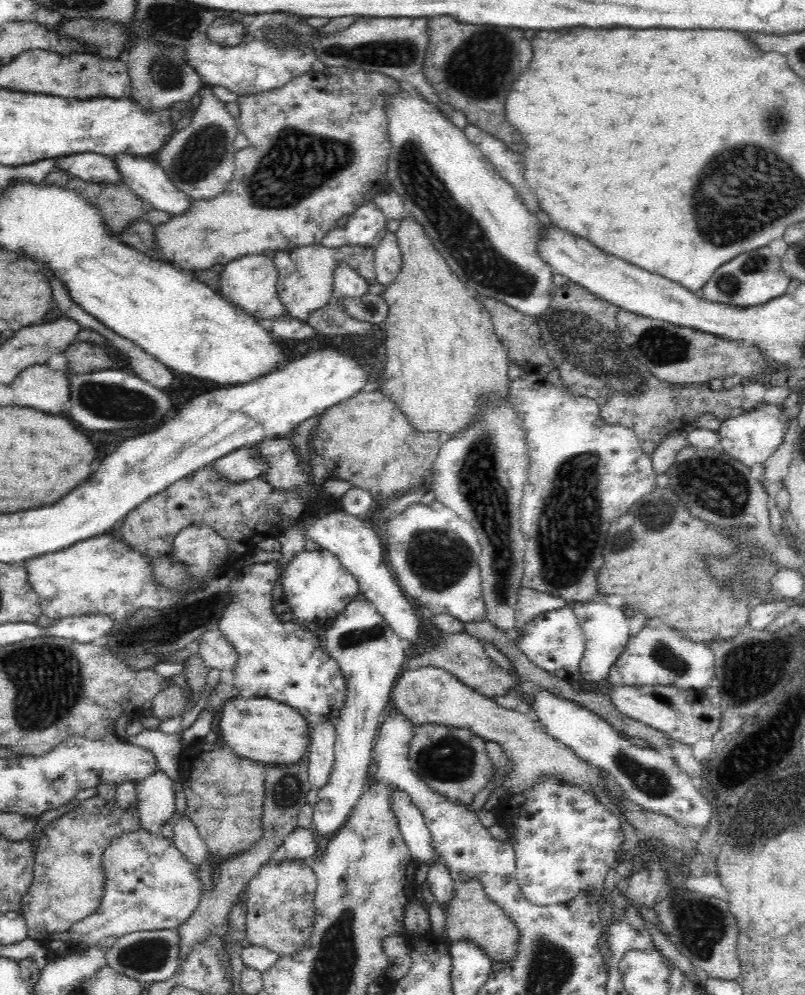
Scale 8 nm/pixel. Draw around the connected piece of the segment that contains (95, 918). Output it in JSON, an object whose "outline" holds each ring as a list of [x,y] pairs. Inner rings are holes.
{"outline":[[[142,828],[111,840],[102,857],[105,885],[99,908],[91,916],[86,916],[86,919],[75,923],[72,928],[47,936],[47,948],[50,948],[51,959],[64,958],[84,950],[86,946],[103,946],[109,949],[116,944],[118,938],[129,932],[180,928],[196,912],[201,894],[204,892],[197,867],[186,860],[187,858],[173,844],[173,840],[166,839],[162,835],[155,836]]]}

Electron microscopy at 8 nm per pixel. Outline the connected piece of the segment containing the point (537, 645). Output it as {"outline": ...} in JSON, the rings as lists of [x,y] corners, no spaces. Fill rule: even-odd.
{"outline":[[[570,603],[558,610],[551,610],[538,614],[534,620],[531,620],[521,630],[521,635],[516,643],[528,659],[551,675],[569,682],[577,682],[581,679],[579,664],[585,651],[585,634]]]}

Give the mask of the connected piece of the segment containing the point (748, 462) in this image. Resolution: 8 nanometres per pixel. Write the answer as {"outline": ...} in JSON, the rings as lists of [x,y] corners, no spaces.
{"outline":[[[762,406],[758,410],[727,418],[726,422],[721,422],[722,425],[717,432],[718,445],[728,456],[738,459],[747,467],[762,464],[778,448],[778,444],[782,440],[782,426],[784,426],[782,420],[788,422],[788,418],[784,418],[784,412],[780,410],[780,406]]]}

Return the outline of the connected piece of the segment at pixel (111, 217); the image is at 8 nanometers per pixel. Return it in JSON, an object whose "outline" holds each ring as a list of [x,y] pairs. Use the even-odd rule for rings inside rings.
{"outline":[[[53,170],[47,174],[47,177],[43,180],[43,184],[54,184],[55,186],[61,186],[75,192],[78,196],[85,197],[91,204],[99,207],[103,218],[105,218],[105,226],[109,232],[112,232],[115,236],[119,236],[126,227],[135,223],[138,220],[145,220],[146,213],[152,210],[148,203],[145,203],[137,194],[134,194],[128,186],[118,182],[100,182],[92,183],[80,180],[78,177],[72,176],[70,173],[65,173],[60,170]]]}

